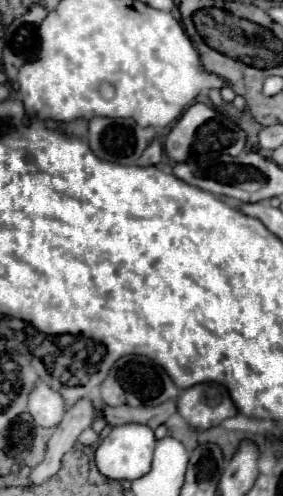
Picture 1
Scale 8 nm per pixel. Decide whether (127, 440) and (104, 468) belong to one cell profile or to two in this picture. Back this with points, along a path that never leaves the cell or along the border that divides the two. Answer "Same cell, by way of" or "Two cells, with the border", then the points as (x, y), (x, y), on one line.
Same cell, by way of (125, 440)

